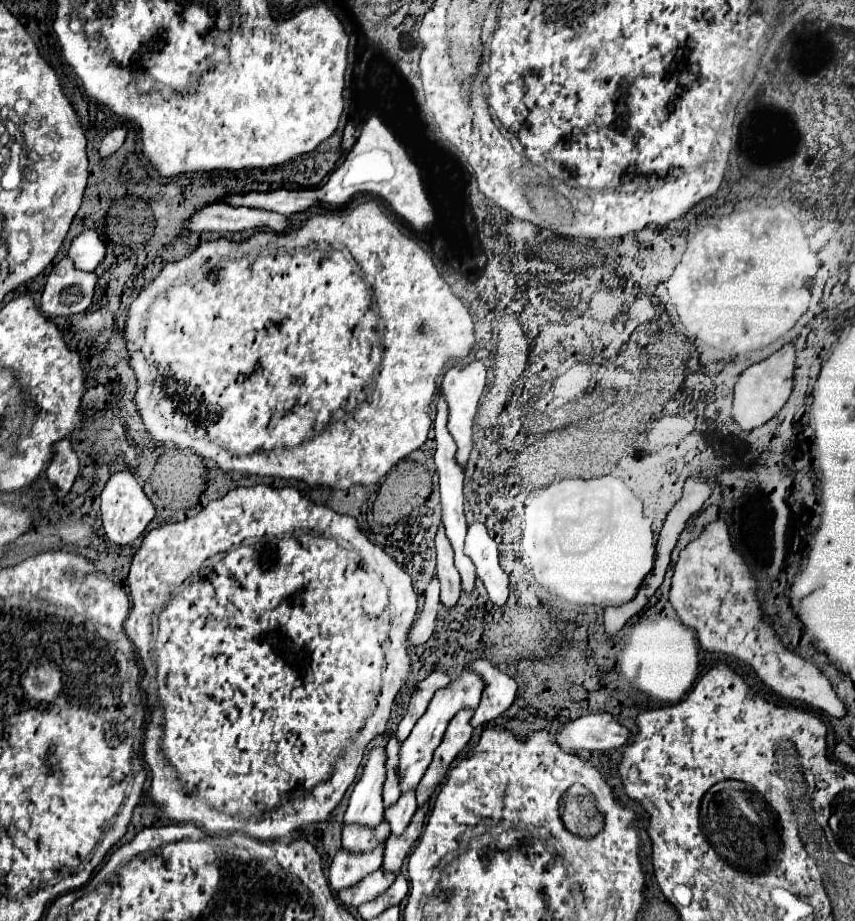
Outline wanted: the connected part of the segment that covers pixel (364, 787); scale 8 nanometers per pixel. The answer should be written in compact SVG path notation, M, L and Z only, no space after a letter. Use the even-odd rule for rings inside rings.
M373 748L369 752L369 760L365 764L365 770L355 784L349 806L343 818L343 824L357 824L363 828L375 828L383 820L383 802L381 802L381 786L385 780L383 770L385 754L383 748Z

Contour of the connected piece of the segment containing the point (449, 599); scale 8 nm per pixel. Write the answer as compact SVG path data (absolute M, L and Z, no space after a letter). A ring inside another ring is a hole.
M439 524L437 528L435 546L437 546L437 578L441 582L441 602L445 606L455 606L461 594L461 578L453 564L453 550L445 536L443 524Z

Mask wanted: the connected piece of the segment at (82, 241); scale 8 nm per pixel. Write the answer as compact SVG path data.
M85 230L81 232L69 246L67 258L73 260L75 268L85 270L85 272L93 272L97 268L97 264L103 260L105 256L105 244L101 242L99 234L95 230Z

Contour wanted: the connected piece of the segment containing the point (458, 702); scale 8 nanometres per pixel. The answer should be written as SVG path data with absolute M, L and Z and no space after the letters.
M461 672L461 676L457 680L453 680L447 688L439 690L427 712L419 718L419 722L415 724L413 732L409 734L409 738L401 744L401 750L399 750L399 772L401 772L401 794L409 792L409 790L415 790L421 776L425 774L427 766L431 764L431 756L435 752L435 748L441 744L441 738L445 734L445 728L447 724L451 722L451 718L459 712L459 710L465 710L465 708L471 708L475 710L479 706L479 700L481 700L481 692L483 692L483 680L477 676L477 674L471 674L471 672Z

